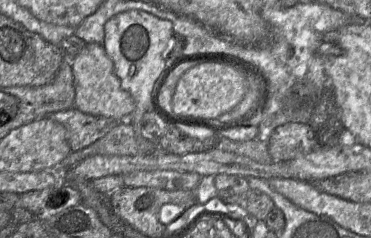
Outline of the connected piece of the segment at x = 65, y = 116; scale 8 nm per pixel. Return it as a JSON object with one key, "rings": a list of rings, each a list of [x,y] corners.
{"rings":[[[75,107],[45,117],[50,117],[66,128],[73,152],[93,144],[121,123],[119,119],[87,114]]]}

